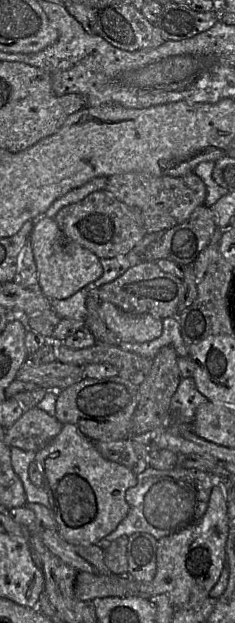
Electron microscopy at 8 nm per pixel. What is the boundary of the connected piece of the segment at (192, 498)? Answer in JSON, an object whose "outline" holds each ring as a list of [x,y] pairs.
{"outline":[[[148,466],[137,475],[137,484],[126,491],[125,500],[129,505],[127,516],[98,544],[105,549],[106,542],[121,536],[149,533],[159,540],[183,530],[205,514],[215,485],[215,477],[195,468],[176,467],[171,470],[157,470]]]}

